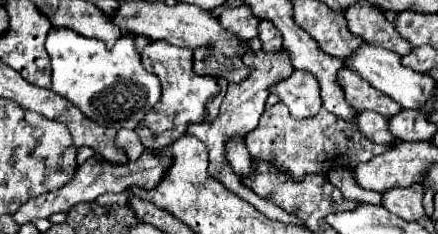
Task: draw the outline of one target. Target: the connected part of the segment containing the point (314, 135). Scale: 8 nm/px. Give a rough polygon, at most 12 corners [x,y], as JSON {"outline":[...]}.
{"outline":[[267,108],[245,144],[293,180],[392,149],[325,108]]}

